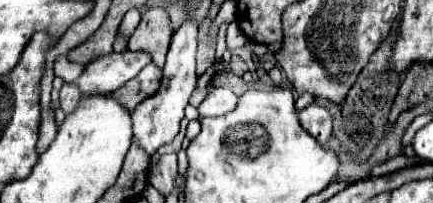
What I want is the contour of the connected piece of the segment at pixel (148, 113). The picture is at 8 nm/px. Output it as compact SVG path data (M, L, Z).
M185 22L173 34L171 48L167 54L167 62L163 66L163 82L159 84L159 90L151 98L145 98L131 112L133 134L147 154L155 154L163 144L171 142L171 138L175 138L175 134L179 132L179 122L183 120L183 110L185 110L189 96L195 90L195 82L197 82L195 52L197 52L197 24Z

